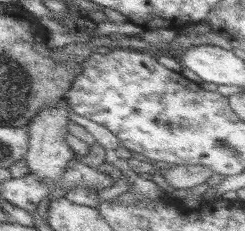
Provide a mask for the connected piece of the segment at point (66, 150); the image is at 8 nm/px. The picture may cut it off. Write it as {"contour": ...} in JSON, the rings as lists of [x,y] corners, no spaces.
{"contour":[[[61,98],[55,104],[46,106],[40,110],[27,124],[28,147],[23,155],[28,173],[36,176],[37,180],[59,180],[63,176],[66,164],[75,156],[73,151],[65,143],[66,122],[69,121],[67,112],[70,108],[66,101]]]}

